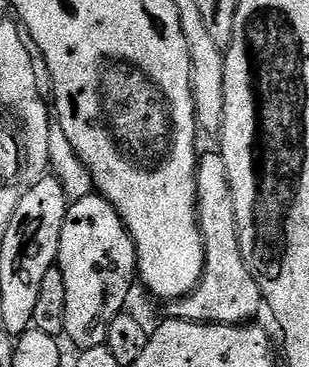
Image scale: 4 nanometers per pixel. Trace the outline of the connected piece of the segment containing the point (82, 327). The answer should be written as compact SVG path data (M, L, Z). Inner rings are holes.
M92 193L71 203L62 224L58 269L66 280L66 338L80 350L105 345L110 324L125 313L132 281L138 278L136 245L124 221L105 198Z

